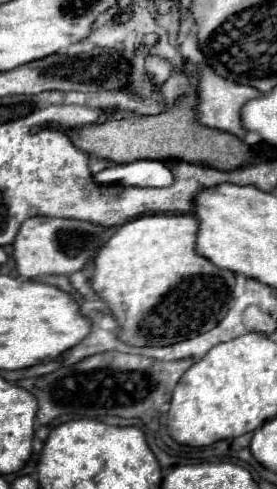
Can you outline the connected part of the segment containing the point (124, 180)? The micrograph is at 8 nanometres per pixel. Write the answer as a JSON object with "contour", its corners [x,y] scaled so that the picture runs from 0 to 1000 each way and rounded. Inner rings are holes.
{"contour":[[[480,329],[458,337],[415,337],[343,358],[357,378],[437,382],[603,382],[625,370],[610,342],[588,329]]]}

